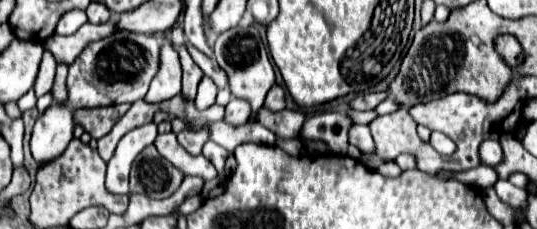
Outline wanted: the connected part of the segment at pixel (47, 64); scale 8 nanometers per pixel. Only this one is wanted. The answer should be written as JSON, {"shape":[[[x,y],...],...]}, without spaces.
{"shape":[[[45,50],[43,52],[43,60],[41,60],[41,66],[39,66],[39,74],[37,74],[37,80],[35,80],[35,94],[37,96],[43,96],[47,92],[51,92],[53,88],[53,80],[55,80],[55,56]]]}

